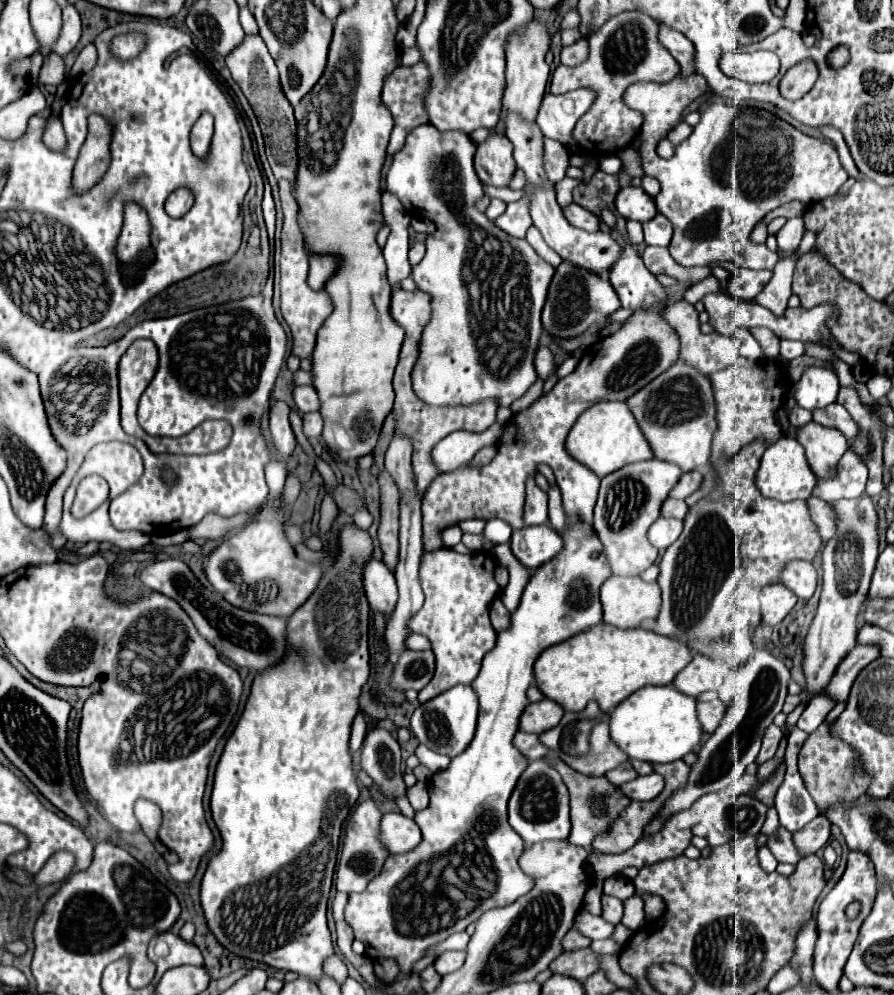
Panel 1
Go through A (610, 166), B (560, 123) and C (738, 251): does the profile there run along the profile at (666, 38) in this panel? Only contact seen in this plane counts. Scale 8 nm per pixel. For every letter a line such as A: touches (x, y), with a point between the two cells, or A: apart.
A: apart
B: apart
C: touches (687, 76)

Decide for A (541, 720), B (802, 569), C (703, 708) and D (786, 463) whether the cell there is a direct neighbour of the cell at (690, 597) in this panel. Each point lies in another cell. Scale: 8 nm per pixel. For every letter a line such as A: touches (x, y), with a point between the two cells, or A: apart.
A: apart
B: touches (789, 562)
C: apart
D: touches (769, 497)

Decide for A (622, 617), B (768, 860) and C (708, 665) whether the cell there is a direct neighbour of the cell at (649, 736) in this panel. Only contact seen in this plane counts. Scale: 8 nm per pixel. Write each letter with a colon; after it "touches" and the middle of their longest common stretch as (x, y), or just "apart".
A: apart
B: apart
C: touches (682, 692)

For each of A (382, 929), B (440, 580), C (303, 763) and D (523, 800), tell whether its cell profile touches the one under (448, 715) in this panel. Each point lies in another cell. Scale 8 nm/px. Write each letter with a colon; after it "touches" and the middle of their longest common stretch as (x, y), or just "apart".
A: touches (476, 722)
B: touches (445, 691)
C: apart
D: apart

